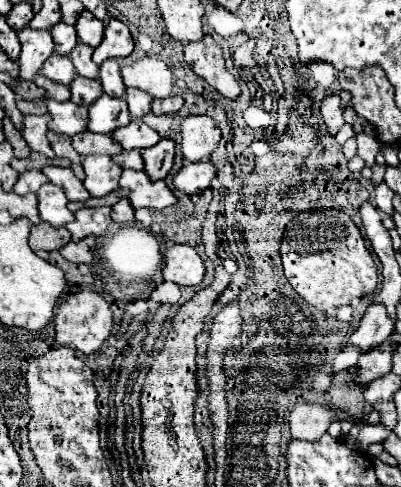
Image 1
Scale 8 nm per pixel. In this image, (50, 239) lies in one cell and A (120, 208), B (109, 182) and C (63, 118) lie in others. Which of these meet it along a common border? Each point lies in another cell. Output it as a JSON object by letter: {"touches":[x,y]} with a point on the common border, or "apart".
{"A":"apart","B":"apart","C":"apart"}

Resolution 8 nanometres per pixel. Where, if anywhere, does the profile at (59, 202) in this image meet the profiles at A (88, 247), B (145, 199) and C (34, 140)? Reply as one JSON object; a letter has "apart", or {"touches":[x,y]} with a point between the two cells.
{"A":"apart","B":"apart","C":"apart"}

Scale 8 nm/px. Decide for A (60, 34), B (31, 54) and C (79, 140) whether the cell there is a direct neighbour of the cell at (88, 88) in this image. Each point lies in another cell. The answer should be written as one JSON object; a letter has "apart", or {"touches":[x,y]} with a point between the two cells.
{"A":"apart","B":"apart","C":"apart"}

